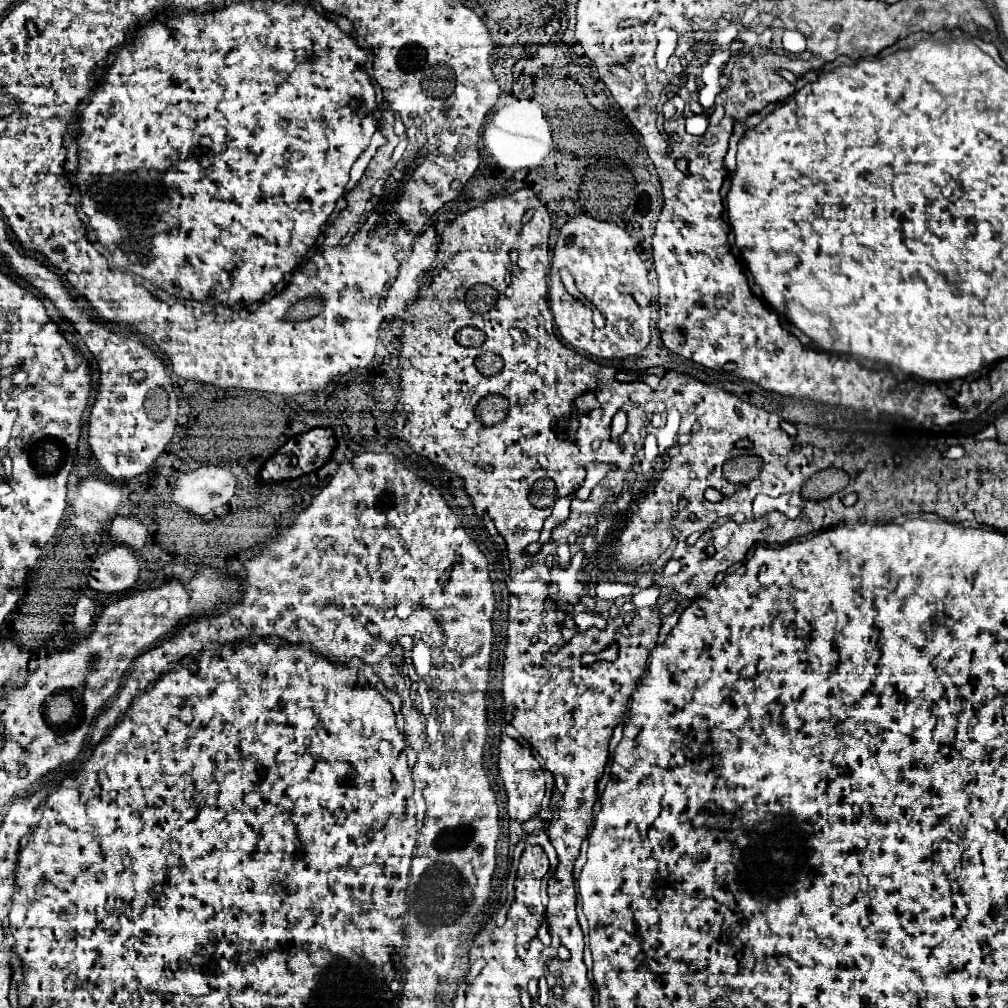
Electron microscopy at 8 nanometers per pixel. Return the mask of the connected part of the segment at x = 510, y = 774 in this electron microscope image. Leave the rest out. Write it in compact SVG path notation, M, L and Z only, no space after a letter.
M501 738L499 744L499 762L497 762L499 774L505 784L507 792L507 810L509 810L509 820L515 822L525 822L529 816L541 812L541 800L545 796L545 772L541 770L539 762L533 758L529 748L523 748L521 744L513 738Z

